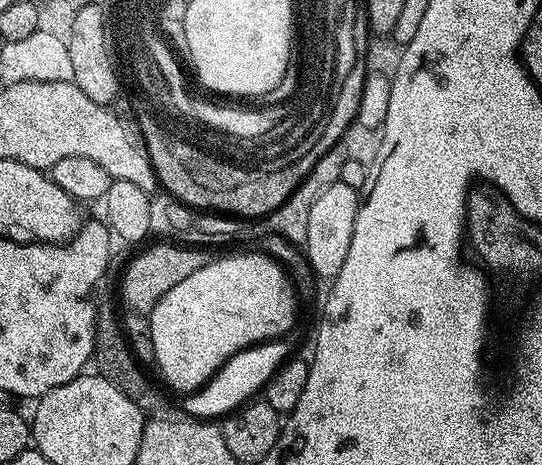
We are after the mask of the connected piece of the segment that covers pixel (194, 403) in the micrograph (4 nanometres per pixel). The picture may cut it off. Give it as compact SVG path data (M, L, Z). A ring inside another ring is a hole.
M273 339L236 353L203 388L189 394L183 400L185 414L197 419L216 419L245 404L289 358L290 347L286 342L284 339Z

